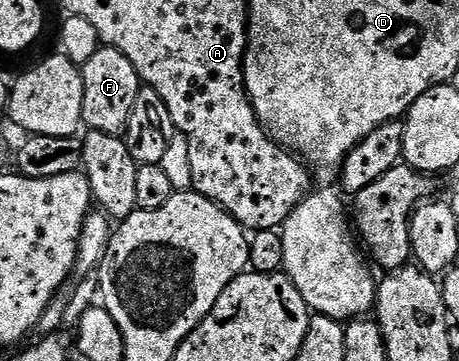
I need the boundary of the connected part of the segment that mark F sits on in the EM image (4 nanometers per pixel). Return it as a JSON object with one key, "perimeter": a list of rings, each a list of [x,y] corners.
{"perimeter":[[[106,45],[90,57],[81,67],[83,72],[83,121],[90,130],[105,135],[122,136],[131,121],[133,107],[141,90],[141,80],[137,69],[117,49]]]}

